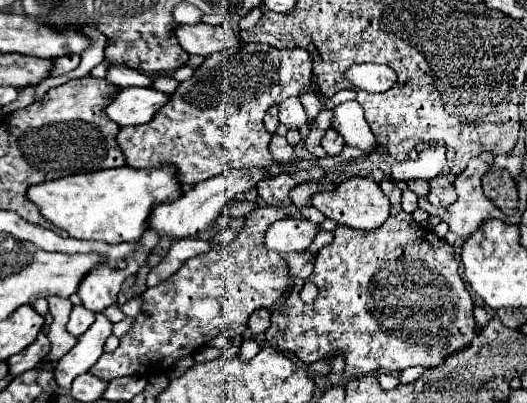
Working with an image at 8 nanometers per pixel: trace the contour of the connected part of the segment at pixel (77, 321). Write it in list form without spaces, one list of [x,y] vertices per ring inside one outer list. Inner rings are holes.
[[[78,305],[78,307],[74,307],[72,313],[70,313],[70,321],[68,321],[66,329],[68,329],[70,335],[78,337],[78,335],[82,335],[92,323],[94,323],[94,313],[92,313],[92,311],[86,311],[86,307]]]

